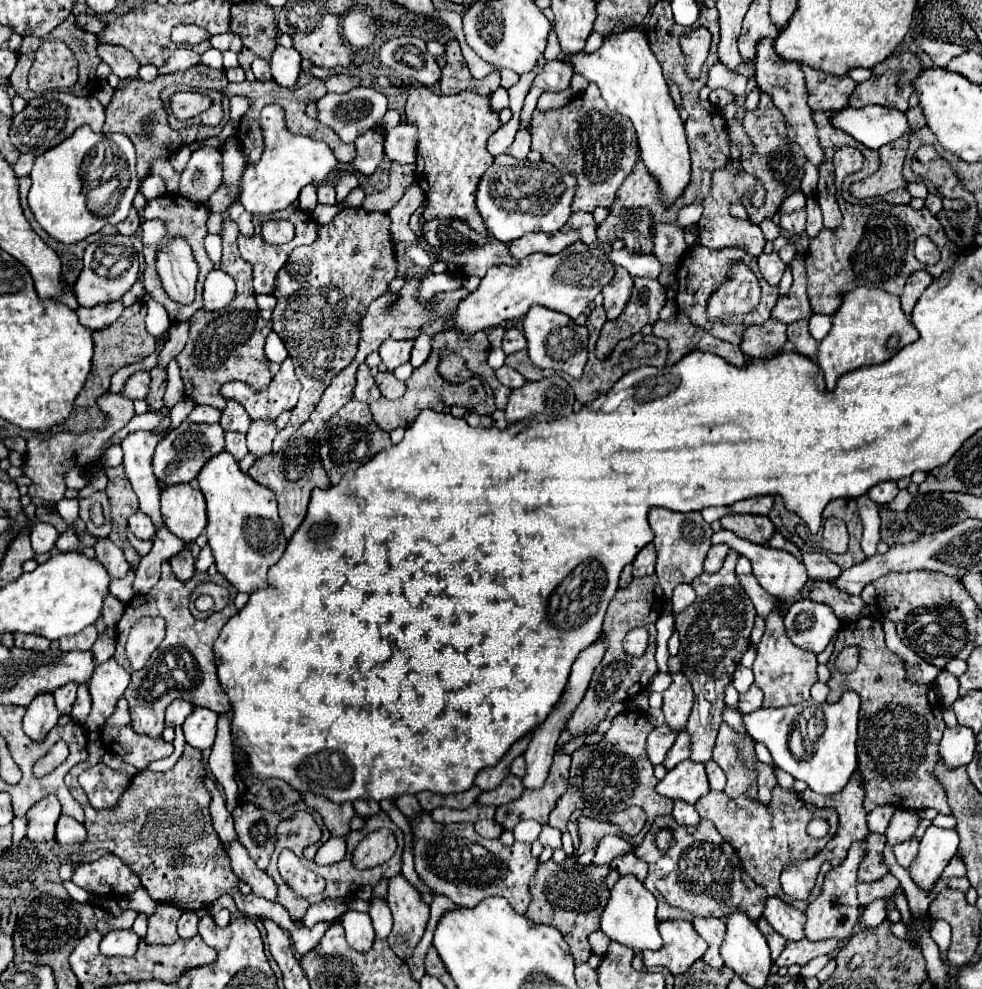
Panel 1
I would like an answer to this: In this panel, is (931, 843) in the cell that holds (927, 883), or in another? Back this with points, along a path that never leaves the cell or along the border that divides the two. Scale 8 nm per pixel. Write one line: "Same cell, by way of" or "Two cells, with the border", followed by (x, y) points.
Same cell, by way of (928, 878)

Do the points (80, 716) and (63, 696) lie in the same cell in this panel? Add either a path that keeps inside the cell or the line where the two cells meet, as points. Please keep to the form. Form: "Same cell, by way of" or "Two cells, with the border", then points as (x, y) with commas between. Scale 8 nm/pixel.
Two cells, with the border (70, 716), (73, 704), (75, 703), (77, 697), (79, 684)

